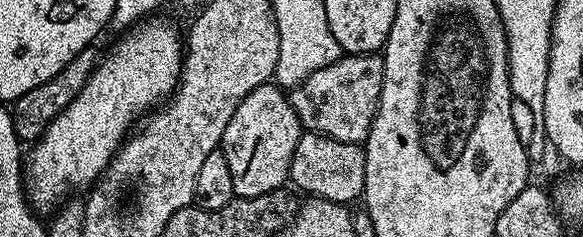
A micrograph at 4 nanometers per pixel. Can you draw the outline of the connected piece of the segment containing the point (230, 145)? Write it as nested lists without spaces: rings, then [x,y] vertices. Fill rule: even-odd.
[[[269,82],[250,90],[238,110],[234,110],[230,122],[226,122],[224,136],[220,139],[220,148],[230,165],[230,178],[234,178],[236,196],[261,196],[285,187],[294,146],[298,146],[301,135],[300,119],[285,89]]]

